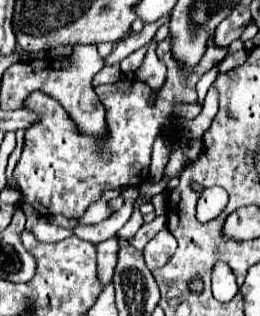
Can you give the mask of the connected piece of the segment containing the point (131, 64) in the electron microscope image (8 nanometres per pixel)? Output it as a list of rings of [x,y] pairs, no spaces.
[[[142,47],[140,51],[134,51],[132,55],[128,55],[126,59],[122,59],[120,67],[122,67],[122,73],[128,73],[128,71],[136,71],[144,59],[144,53],[146,53],[146,47]]]

